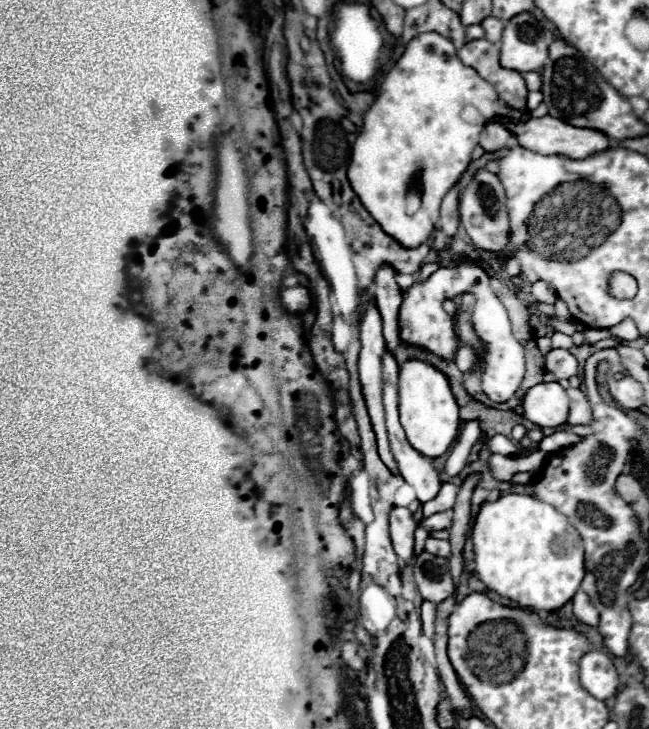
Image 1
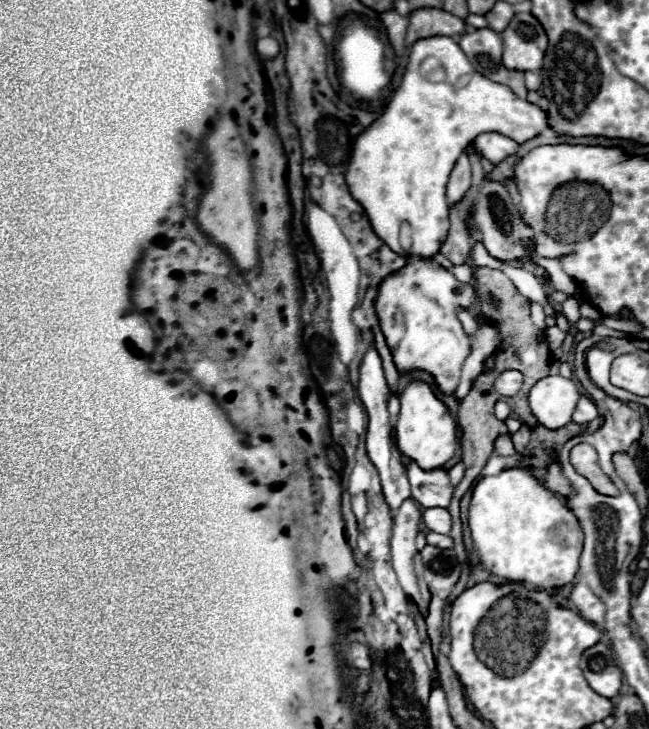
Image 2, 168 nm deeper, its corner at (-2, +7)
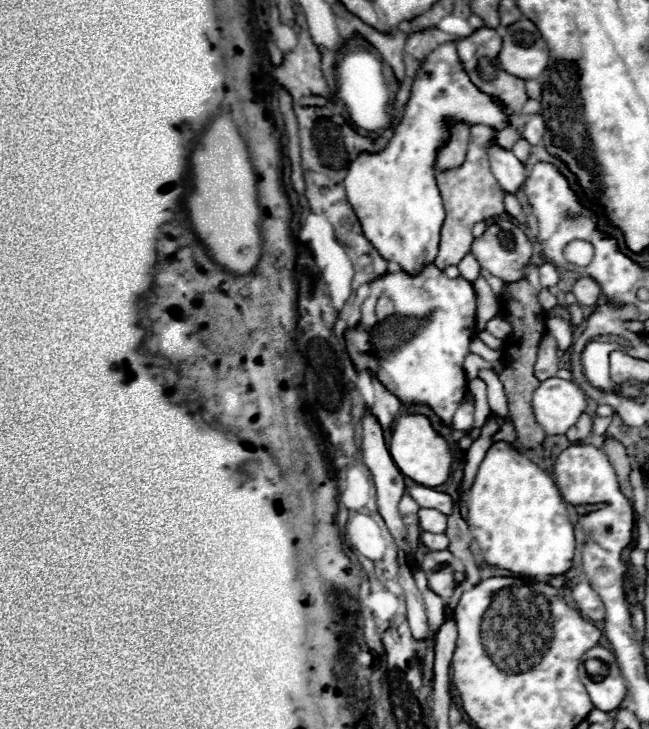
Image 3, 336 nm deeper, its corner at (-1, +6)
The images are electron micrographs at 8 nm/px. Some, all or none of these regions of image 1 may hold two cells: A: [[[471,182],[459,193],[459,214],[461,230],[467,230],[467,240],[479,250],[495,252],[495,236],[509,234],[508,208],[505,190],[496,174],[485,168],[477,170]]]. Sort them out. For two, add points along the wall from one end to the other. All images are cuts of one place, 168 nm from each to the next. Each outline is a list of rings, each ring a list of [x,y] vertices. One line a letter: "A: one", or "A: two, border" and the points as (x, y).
A: one

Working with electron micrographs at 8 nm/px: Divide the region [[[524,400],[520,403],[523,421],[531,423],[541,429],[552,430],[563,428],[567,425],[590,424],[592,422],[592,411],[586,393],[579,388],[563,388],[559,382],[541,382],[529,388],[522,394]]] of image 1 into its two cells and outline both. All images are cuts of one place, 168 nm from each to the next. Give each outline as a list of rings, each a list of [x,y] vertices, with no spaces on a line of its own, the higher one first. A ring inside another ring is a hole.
[[[541,382],[529,388],[522,394],[524,400],[520,403],[523,410],[520,409],[523,421],[531,423],[541,429],[550,428],[552,430],[567,426],[570,400],[567,397],[566,389],[559,382]]]
[[[566,388],[569,397],[569,414],[567,425],[590,424],[592,422],[592,411],[586,393],[579,388]]]

